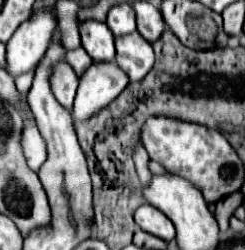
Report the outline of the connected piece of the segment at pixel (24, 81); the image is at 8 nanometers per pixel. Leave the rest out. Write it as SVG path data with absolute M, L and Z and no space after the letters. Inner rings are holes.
M37 64L35 66L35 68L33 68L33 70L30 70L29 72L22 74L21 76L19 76L16 80L16 87L17 90L23 94L23 93L27 93L32 85L32 80L35 74L35 70L37 68L39 64Z

